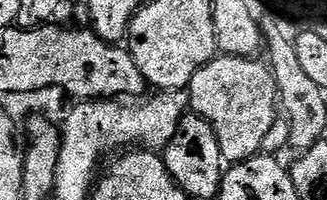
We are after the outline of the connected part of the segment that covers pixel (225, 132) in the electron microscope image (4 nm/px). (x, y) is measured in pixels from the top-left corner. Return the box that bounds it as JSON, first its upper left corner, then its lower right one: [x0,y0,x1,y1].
[188,56,280,163]

